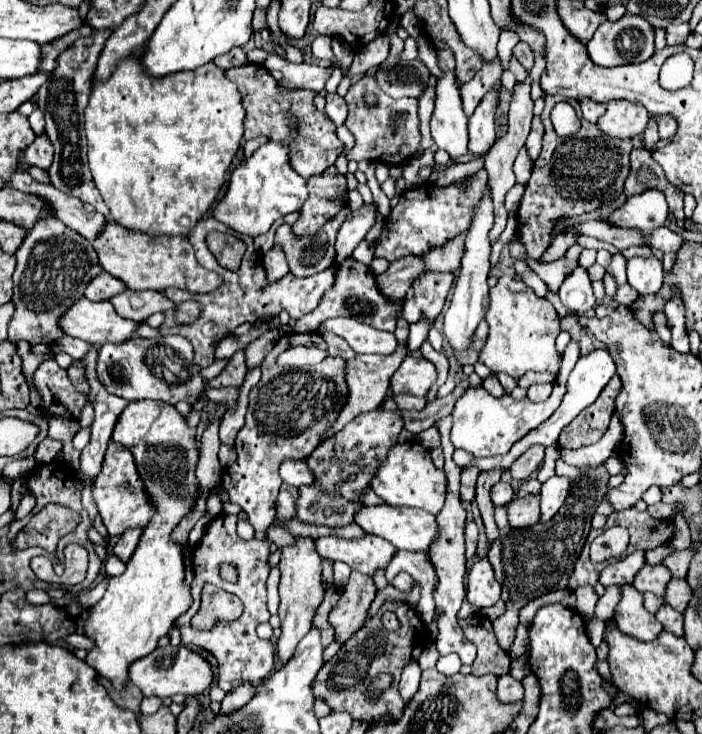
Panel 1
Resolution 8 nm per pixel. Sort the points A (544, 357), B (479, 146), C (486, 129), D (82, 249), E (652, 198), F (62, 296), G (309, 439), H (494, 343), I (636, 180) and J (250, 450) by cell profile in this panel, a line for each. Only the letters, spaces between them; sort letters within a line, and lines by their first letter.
A H
B C
D F
E
G J
I

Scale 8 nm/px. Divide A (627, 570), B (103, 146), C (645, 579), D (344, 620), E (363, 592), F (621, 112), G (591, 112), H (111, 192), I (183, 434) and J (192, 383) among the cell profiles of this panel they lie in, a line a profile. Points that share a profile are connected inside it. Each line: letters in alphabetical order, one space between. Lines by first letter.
A
B H
C
D E
F
G
I
J

